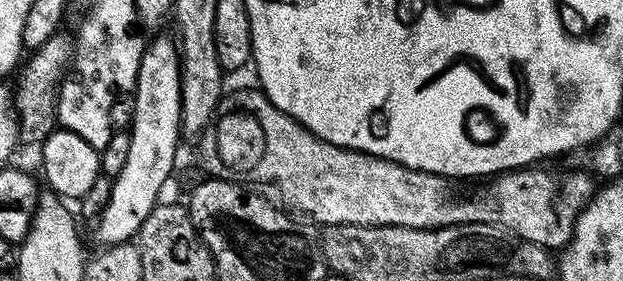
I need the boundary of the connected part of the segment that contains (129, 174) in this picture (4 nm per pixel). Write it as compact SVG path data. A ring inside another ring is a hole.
M158 36L154 41L149 41L148 47L142 53L142 61L138 67L138 82L134 85L132 93L134 101L136 102L136 114L134 115L134 123L130 125L128 131L130 133L130 145L128 146L128 162L124 162L124 166L120 170L118 176L113 177L110 185L110 200L102 207L101 212L96 217L98 225L94 228L94 236L99 240L99 245L109 246L112 244L124 244L133 241L138 235L140 226L144 226L144 218L148 218L148 214L152 214L155 204L159 203L162 192L162 187L166 184L166 179L170 176L170 171L174 168L174 159L178 156L178 139L183 139L184 133L182 130L182 58L178 54L177 43L173 39L170 40L166 36Z

